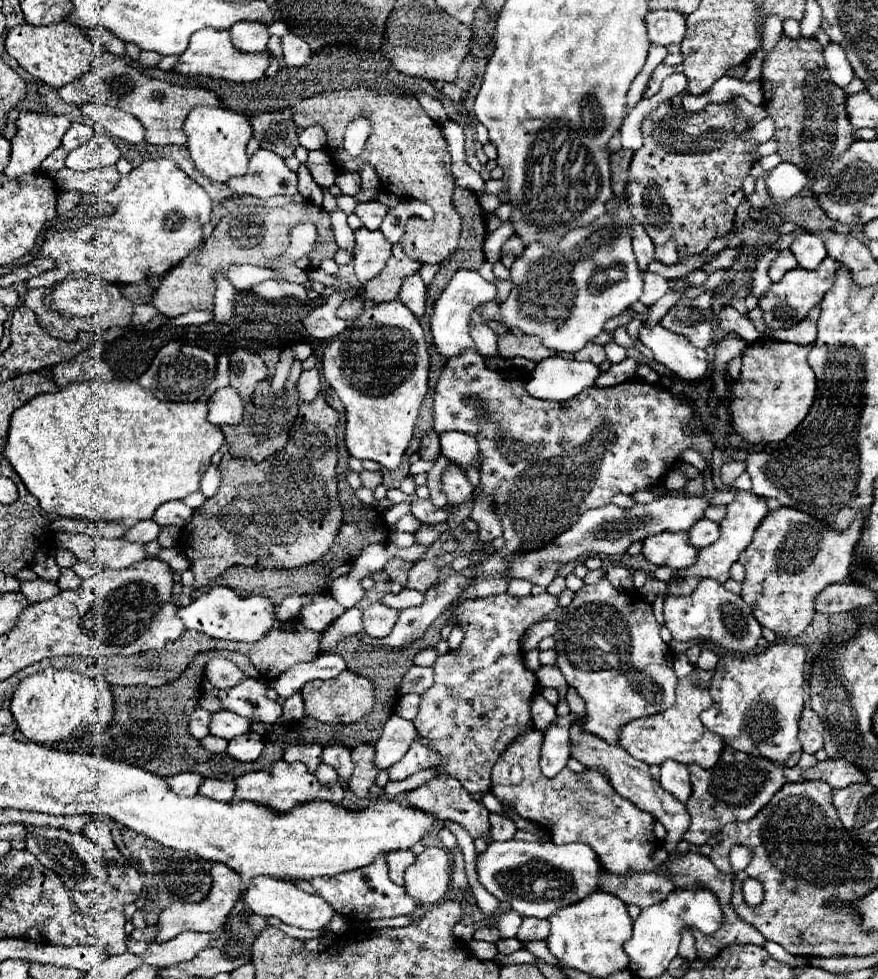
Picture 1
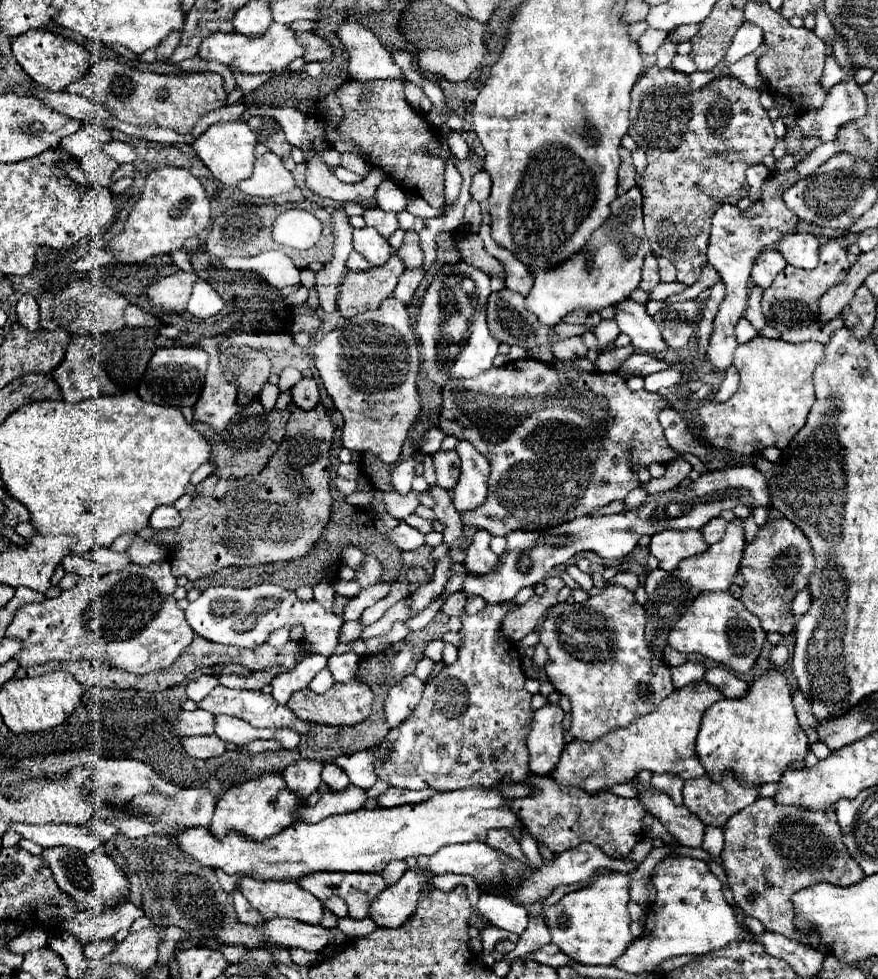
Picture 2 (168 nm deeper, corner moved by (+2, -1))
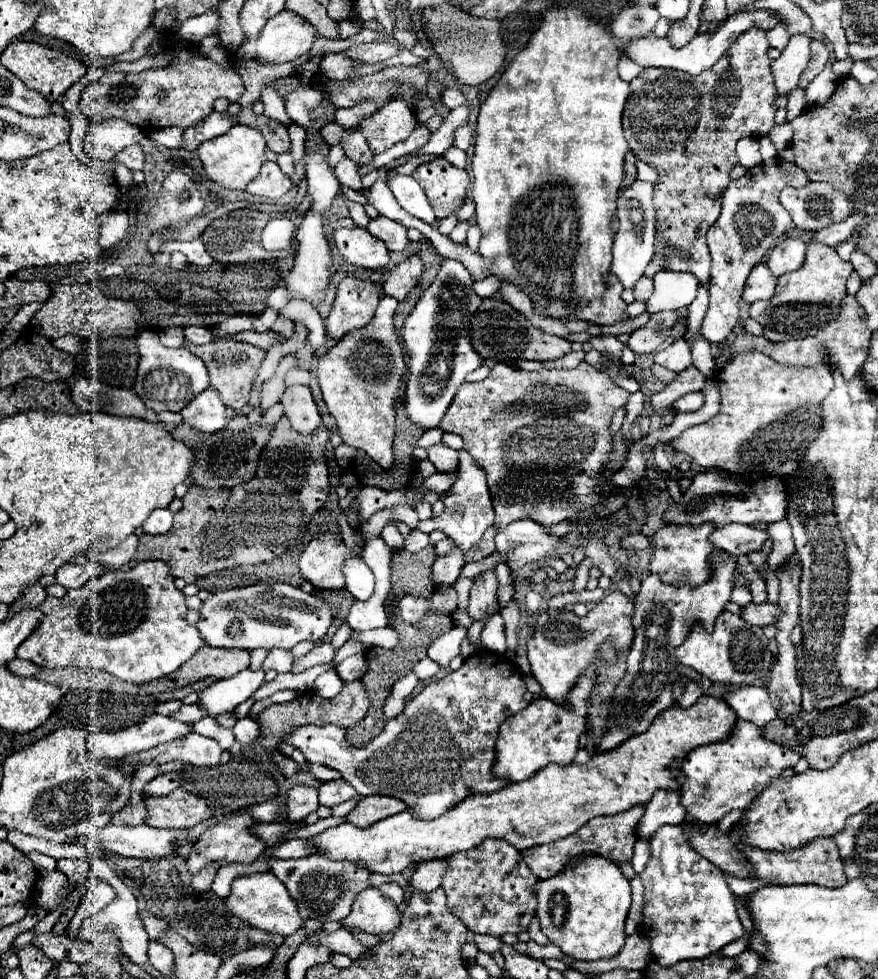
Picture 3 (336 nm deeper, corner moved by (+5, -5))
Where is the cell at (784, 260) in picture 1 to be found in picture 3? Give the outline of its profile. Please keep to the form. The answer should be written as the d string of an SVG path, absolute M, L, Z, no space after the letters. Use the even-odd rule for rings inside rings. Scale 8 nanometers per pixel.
M759 263L757 267L753 267L751 275L747 277L743 301L753 303L759 299L769 299L775 293L775 285L777 285L777 277L771 273L767 263Z

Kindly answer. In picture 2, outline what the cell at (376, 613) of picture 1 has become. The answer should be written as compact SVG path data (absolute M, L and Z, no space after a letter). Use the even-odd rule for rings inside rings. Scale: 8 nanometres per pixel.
M348 621L340 627L340 635L338 635L338 643L350 643L352 639L356 639L362 633L362 625L360 621Z

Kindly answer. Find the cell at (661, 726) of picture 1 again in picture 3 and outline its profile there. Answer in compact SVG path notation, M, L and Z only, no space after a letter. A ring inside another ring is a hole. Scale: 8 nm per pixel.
M703 695L695 705L689 709L683 709L679 705L673 705L665 709L659 717L655 717L653 725L635 737L629 737L619 747L603 753L593 753L591 759L585 765L569 763L569 765L557 765L551 763L539 773L535 773L531 779L521 783L511 783L501 791L493 791L487 795L469 795L449 811L445 811L441 817L433 821L417 819L413 809L405 809L397 815L385 817L369 827L357 827L353 823L341 823L337 827L329 827L321 831L317 837L311 837L311 845L315 847L313 853L325 855L331 861L351 861L357 865L367 867L371 873L401 873L413 863L423 863L429 859L441 859L447 855L453 855L457 851L469 851L477 847L487 837L505 839L515 849L523 851L535 845L551 843L557 839L563 839L571 833L575 833L579 827L583 827L589 819L597 815L615 815L625 809L631 809L633 805L645 805L655 789L679 789L679 777L681 777L681 763L687 757L689 751L693 751L699 745L707 745L719 739L725 739L737 721L737 715L723 699L715 699L709 695Z

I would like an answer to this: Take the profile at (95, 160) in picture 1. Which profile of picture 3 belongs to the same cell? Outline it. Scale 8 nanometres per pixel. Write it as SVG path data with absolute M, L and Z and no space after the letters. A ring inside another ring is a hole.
M131 145L131 147L121 149L121 153L117 153L115 163L121 163L121 165L125 165L127 169L137 171L137 169L143 167L143 159L145 159L145 155L143 155L141 147L139 147L139 145Z

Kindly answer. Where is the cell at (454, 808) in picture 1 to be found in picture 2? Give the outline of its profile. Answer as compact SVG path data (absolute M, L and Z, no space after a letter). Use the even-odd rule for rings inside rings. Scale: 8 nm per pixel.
M388 787L378 797L378 807L398 807L398 805L408 805L408 803L418 803L418 801L430 799L434 793L436 791L432 791L432 789L410 791L410 789L394 789L394 787Z

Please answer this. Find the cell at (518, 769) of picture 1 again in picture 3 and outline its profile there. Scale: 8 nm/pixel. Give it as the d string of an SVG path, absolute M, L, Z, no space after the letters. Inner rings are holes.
M635 805L631 807L629 811L623 811L623 813L615 813L615 815L605 815L605 817L595 817L591 821L587 821L577 833L561 839L561 841L555 841L555 843L547 843L547 845L537 845L533 849L525 849L521 851L523 855L523 861L529 865L529 869L539 877L539 879L549 879L553 875L557 875L563 865L575 857L575 855L581 855L581 853L595 853L595 855L603 855L607 859L615 859L615 863L621 863L621 861L629 861L631 855L633 855L633 845L637 841L637 835L635 835L635 827L639 823L639 819L643 817L643 811L645 807L643 805Z

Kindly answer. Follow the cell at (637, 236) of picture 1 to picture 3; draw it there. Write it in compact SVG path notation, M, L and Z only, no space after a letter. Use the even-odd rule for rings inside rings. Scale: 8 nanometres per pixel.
M641 277L635 287L633 287L633 293L635 293L635 299L637 301L647 301L653 293L653 279L651 277Z

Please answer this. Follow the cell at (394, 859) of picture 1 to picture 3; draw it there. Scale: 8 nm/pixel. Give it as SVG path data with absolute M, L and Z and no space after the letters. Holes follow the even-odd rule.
M383 883L383 885L379 887L379 891L381 891L385 897L393 899L395 903L401 903L401 901L403 901L403 897L405 897L403 889L401 889L397 883Z

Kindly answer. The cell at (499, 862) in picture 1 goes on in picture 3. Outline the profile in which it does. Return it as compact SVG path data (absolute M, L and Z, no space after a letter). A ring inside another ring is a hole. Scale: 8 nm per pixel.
M433 859L433 861L425 861L421 865L417 865L417 871L411 877L411 889L417 891L433 891L441 885L441 879L445 877L445 871L449 869L449 865L445 863L445 859Z

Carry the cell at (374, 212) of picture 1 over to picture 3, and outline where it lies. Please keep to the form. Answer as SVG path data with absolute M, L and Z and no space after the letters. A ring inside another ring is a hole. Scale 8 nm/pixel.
M379 215L377 219L371 219L369 225L367 225L367 231L373 237L381 239L387 245L389 251L403 251L407 241L409 241L407 239L407 229L401 223L393 221L393 219L387 219L383 215Z

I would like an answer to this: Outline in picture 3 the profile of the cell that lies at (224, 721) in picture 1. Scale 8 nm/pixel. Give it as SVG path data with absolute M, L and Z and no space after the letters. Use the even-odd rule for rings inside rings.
M153 715L153 717L147 717L143 723L133 725L133 727L127 727L127 729L121 729L121 731L113 731L113 733L99 731L95 735L89 735L87 737L87 753L89 753L89 759L93 763L105 761L105 759L107 761L113 761L113 759L127 757L129 753L153 749L153 747L157 747L161 743L173 741L175 737L185 737L191 731L193 731L193 725L191 723L183 723L183 721L177 721L173 717L165 717L165 715Z

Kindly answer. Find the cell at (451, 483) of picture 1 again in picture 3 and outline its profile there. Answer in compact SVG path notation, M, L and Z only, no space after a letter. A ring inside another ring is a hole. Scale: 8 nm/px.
M439 443L439 445L429 447L427 453L429 453L429 461L437 467L439 473L455 473L457 471L457 463L459 463L457 461L457 457L459 457L457 451Z

